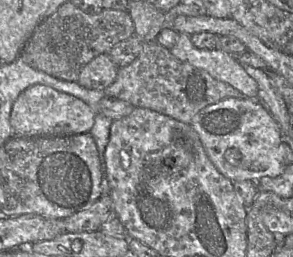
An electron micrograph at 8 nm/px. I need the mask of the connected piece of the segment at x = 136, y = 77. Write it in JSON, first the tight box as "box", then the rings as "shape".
{"box":[104,40,246,123],"shape":[[[157,40],[144,43],[139,56],[129,65],[120,67],[115,81],[104,89],[106,97],[120,99],[134,107],[147,108],[184,123],[190,123],[203,108],[226,98],[246,98],[230,84],[214,79],[207,71],[177,59],[170,50],[160,45]]]}

